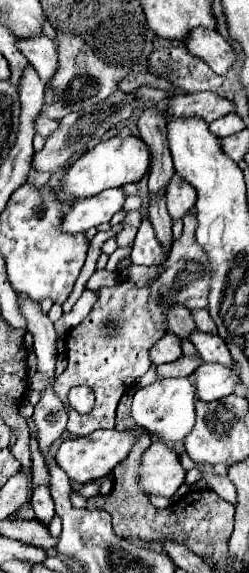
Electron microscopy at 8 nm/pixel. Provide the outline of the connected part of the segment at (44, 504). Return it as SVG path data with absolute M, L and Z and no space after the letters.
M46 484L42 486L36 486L34 488L34 496L32 496L32 508L36 512L36 518L42 522L42 524L50 524L52 516L54 516L54 500L50 496L50 488Z

